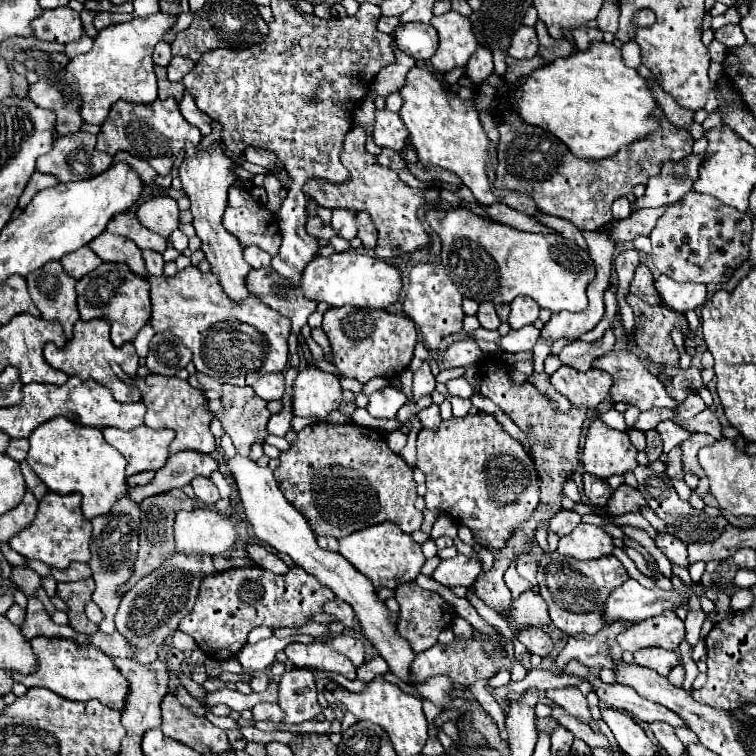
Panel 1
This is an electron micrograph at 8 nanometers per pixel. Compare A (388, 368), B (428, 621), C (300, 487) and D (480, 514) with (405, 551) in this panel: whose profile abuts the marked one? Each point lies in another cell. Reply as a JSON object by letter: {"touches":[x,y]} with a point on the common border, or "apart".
{"A":"apart","B":{"touches":[403,583]},"C":{"touches":[377,524]},"D":"apart"}

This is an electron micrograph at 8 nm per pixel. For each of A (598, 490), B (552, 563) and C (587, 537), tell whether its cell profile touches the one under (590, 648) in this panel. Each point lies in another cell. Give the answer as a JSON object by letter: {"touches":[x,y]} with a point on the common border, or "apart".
{"A":"apart","B":{"touches":[591,634]},"C":"apart"}

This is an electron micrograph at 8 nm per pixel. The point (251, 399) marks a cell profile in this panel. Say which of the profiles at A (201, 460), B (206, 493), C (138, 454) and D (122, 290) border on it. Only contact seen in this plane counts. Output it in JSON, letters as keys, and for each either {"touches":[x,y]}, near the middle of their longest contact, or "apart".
{"A":"apart","B":"apart","C":"apart","D":"apart"}

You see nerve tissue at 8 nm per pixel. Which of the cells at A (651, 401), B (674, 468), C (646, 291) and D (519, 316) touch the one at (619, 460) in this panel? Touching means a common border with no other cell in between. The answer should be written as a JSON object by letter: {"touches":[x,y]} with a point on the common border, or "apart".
{"A":"apart","B":"apart","C":"apart","D":"apart"}

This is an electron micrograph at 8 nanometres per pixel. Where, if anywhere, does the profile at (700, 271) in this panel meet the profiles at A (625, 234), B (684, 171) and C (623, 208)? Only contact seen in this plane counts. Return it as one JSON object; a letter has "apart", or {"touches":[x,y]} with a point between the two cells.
{"A":{"touches":[657,220]},"B":{"touches":[679,200]},"C":"apart"}

